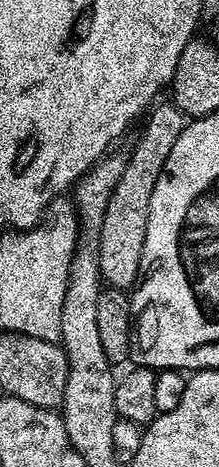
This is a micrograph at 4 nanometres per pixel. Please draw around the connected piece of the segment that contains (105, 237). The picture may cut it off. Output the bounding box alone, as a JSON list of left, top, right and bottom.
[98,101,187,288]

